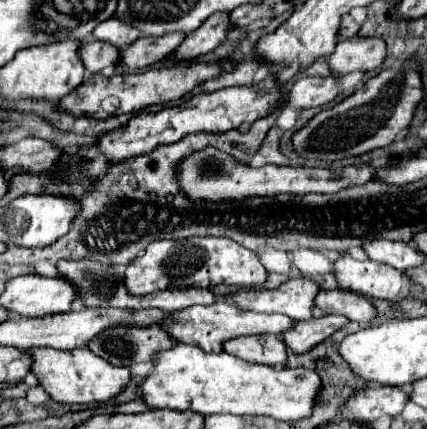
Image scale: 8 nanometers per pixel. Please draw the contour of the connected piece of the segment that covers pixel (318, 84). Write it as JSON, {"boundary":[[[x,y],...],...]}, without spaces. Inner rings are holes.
{"boundary":[[[302,76],[294,88],[288,94],[288,104],[298,106],[298,108],[314,108],[314,106],[324,106],[328,102],[334,102],[336,96],[340,94],[338,88],[340,80],[334,76],[326,78],[308,78]]]}

